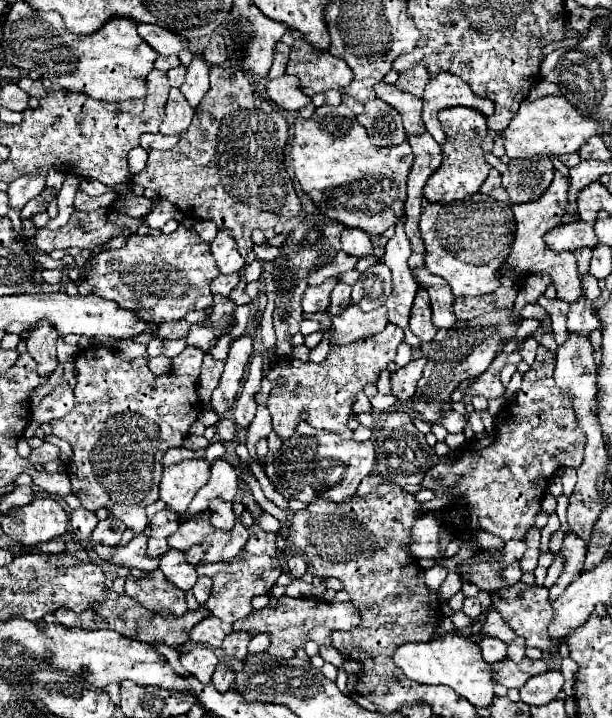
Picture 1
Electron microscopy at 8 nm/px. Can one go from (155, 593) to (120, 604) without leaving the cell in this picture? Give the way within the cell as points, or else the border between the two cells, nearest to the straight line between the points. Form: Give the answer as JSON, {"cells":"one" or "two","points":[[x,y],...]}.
{"cells":"two","points":[[125,595],[134,599],[151,613],[171,612],[175,617],[182,617],[188,610]]}

